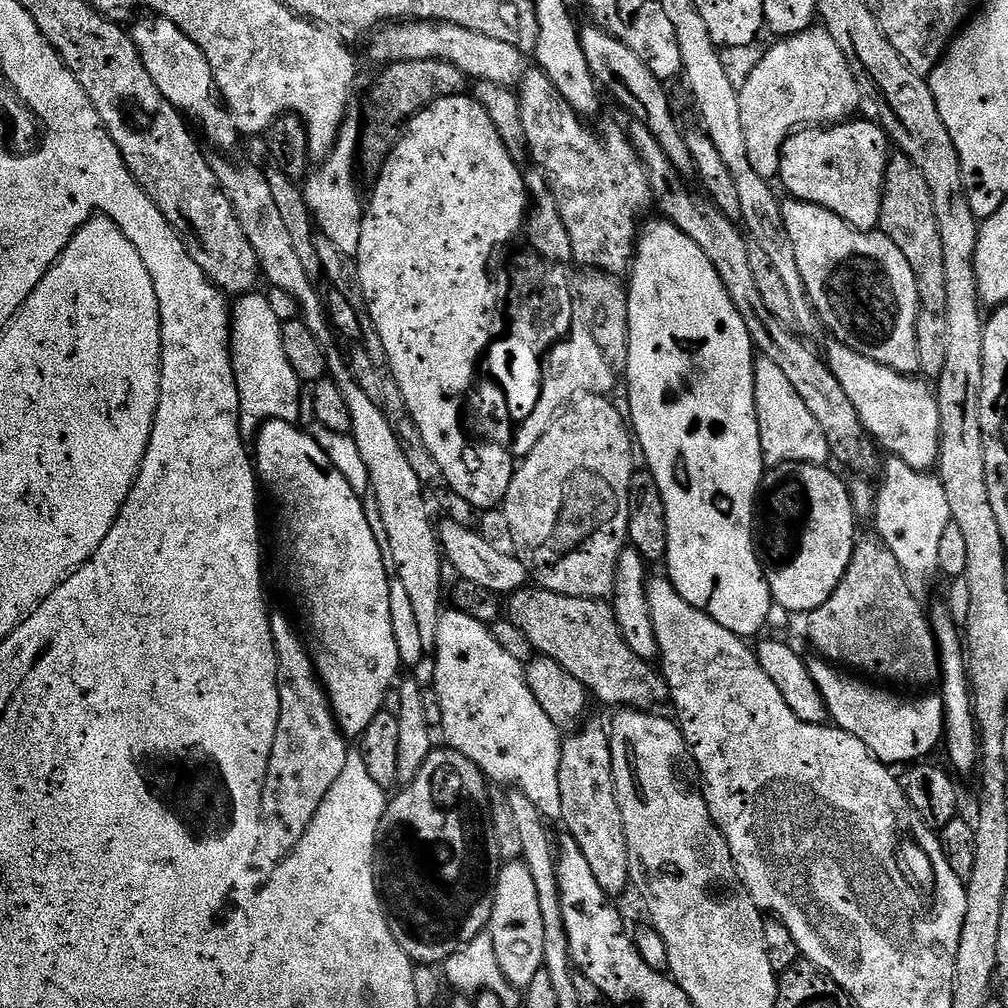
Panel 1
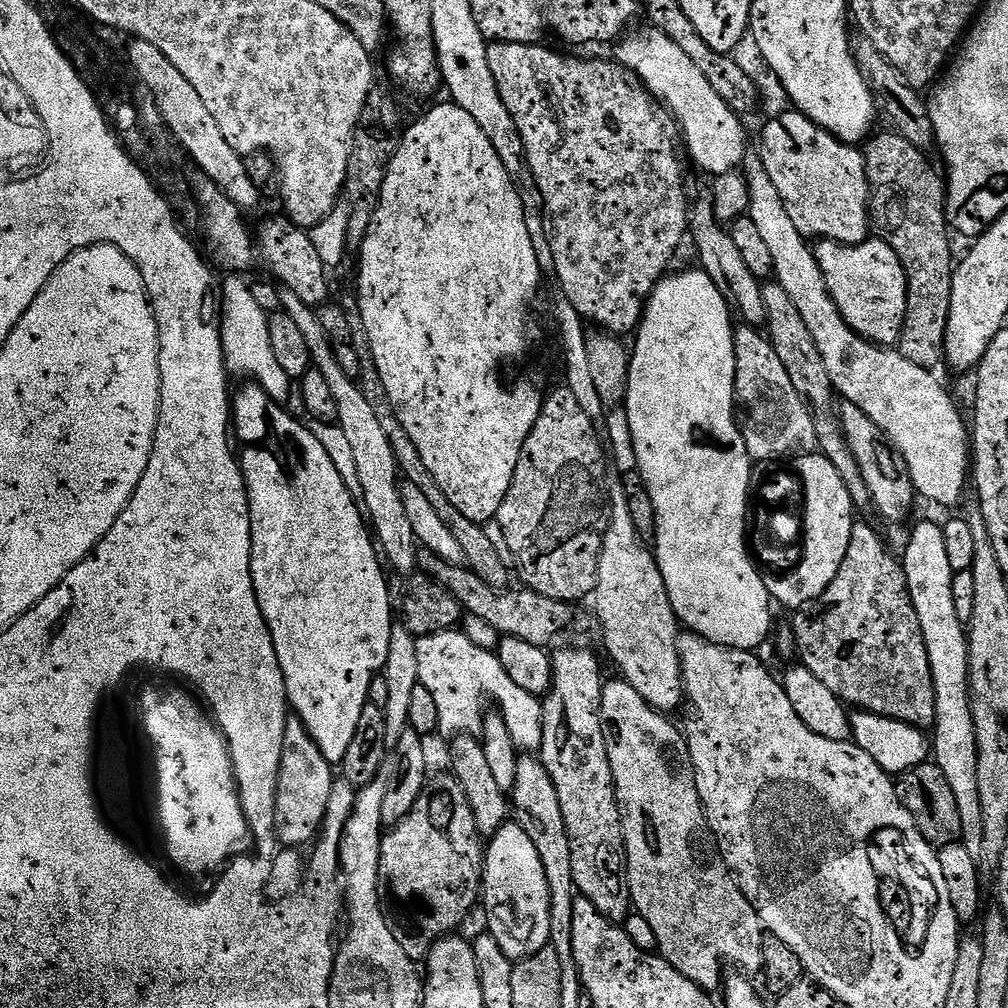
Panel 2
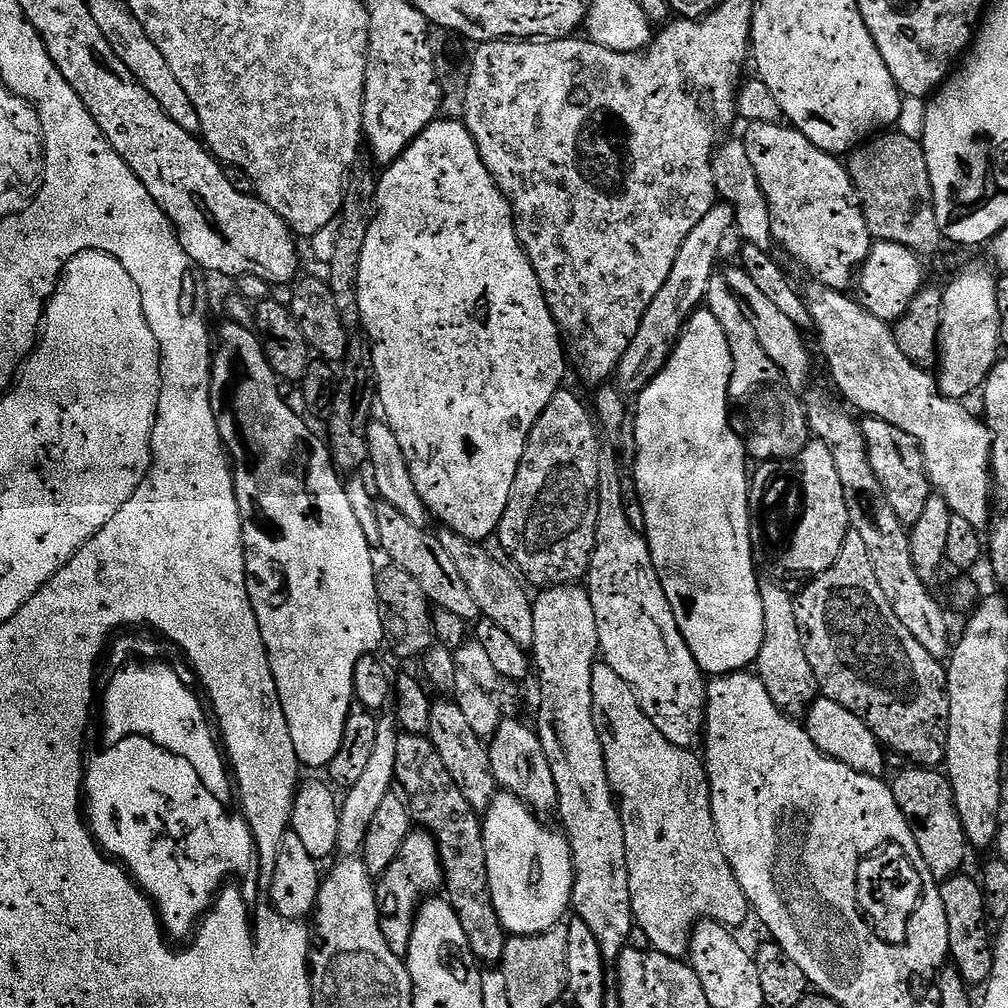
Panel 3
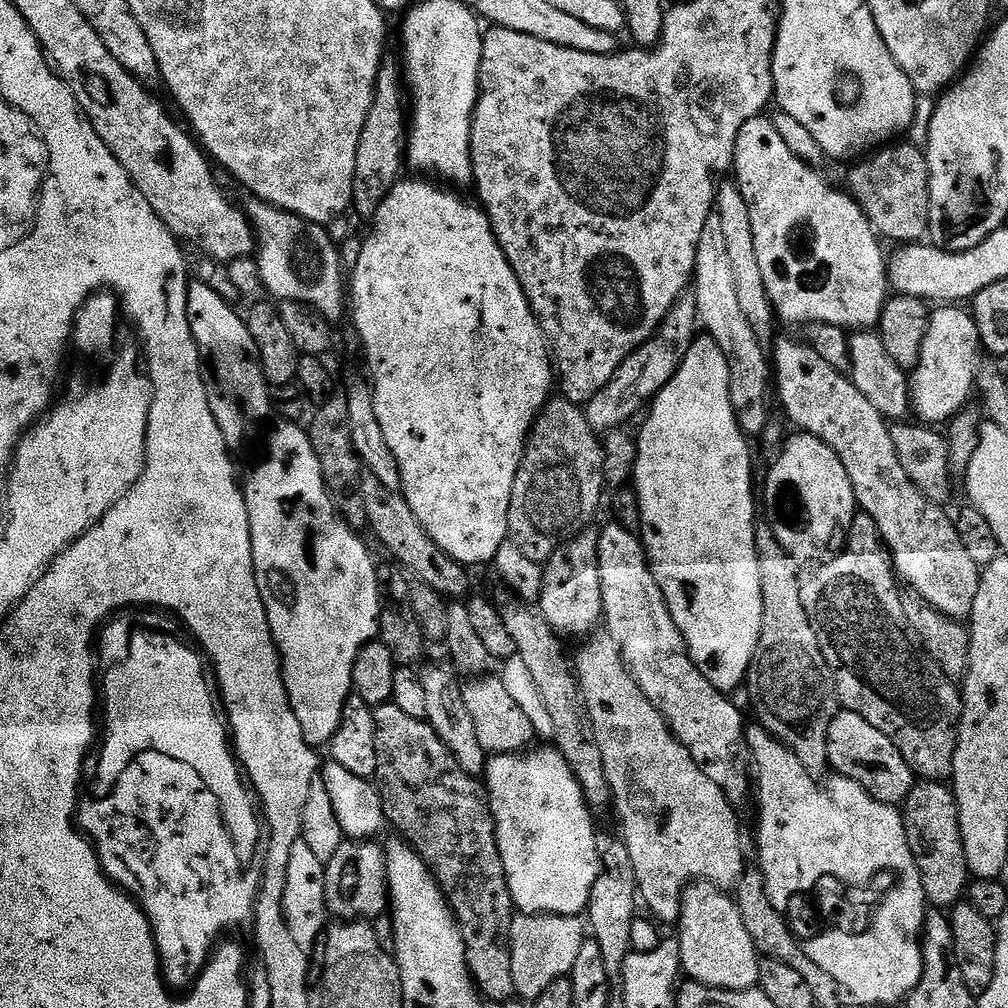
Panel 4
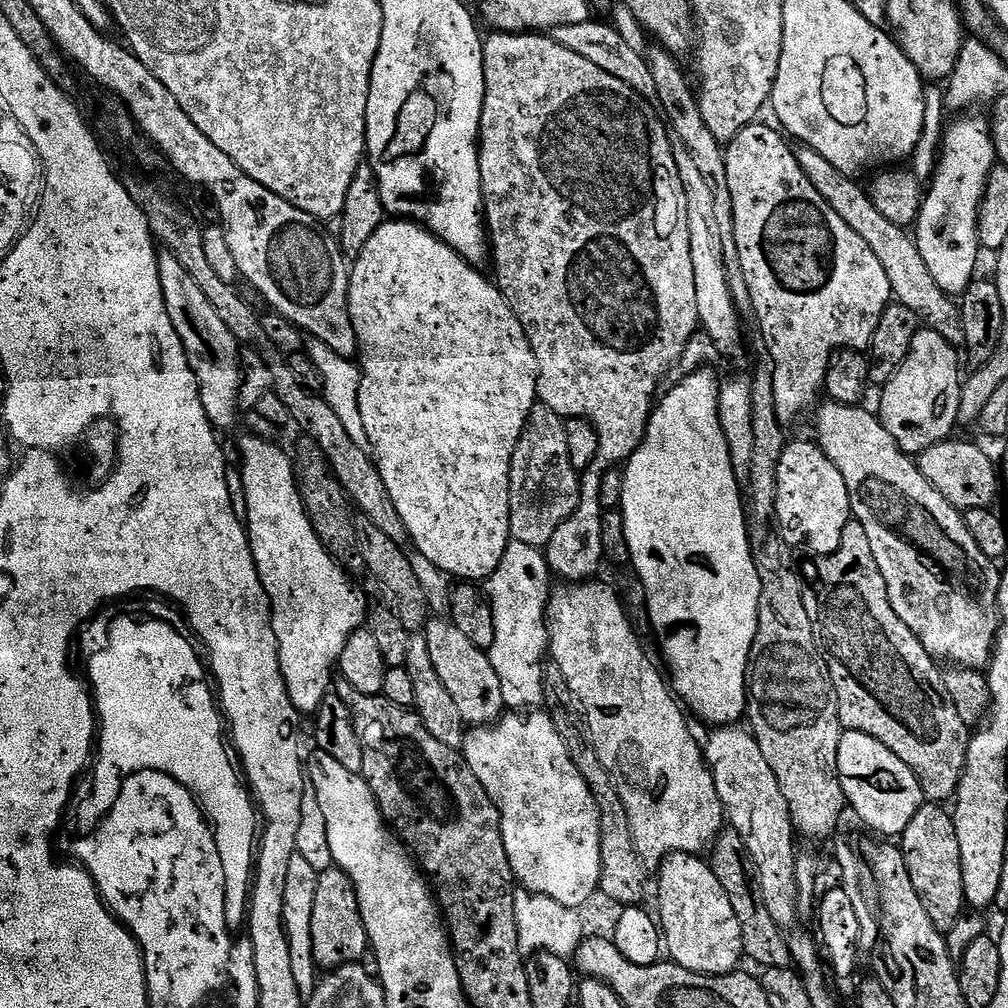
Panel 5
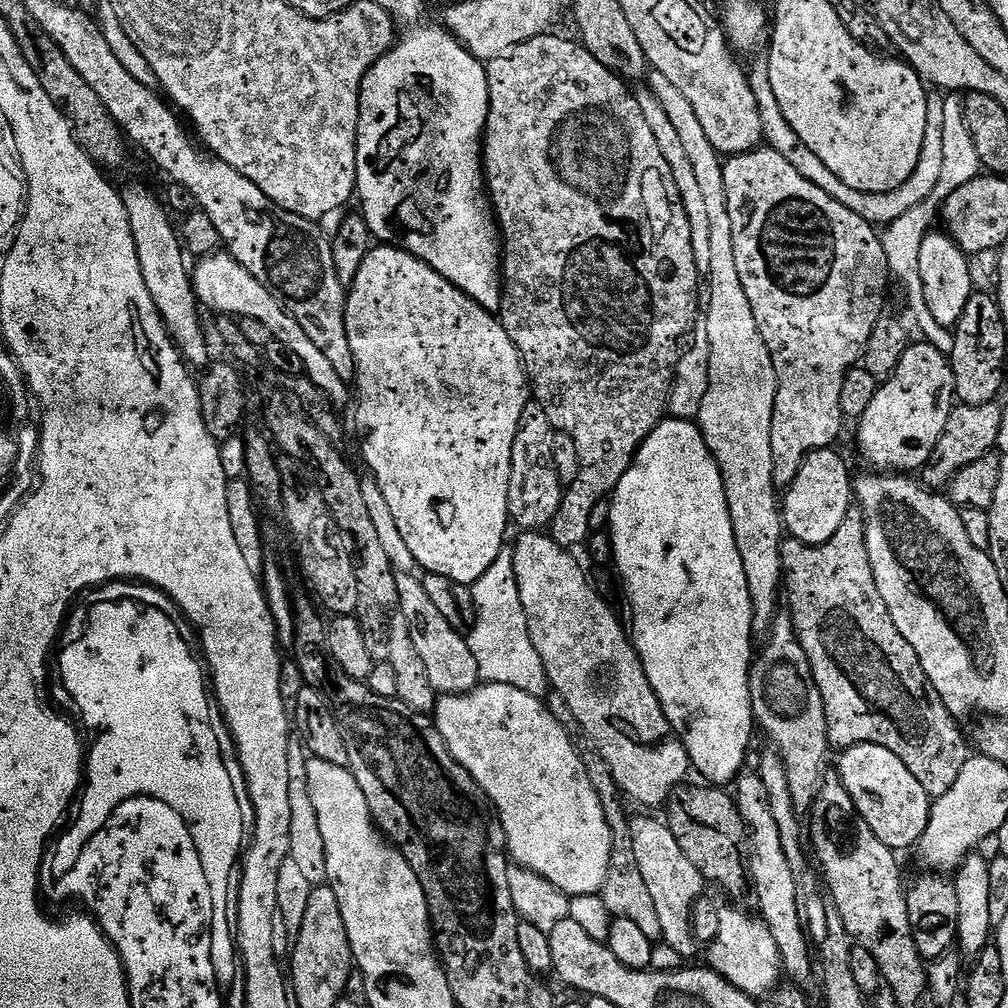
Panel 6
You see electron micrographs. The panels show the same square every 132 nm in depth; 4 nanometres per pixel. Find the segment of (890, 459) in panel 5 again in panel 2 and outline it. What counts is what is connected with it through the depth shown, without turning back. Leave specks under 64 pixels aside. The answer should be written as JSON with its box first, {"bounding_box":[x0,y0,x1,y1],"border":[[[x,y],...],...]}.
{"bounding_box":[690,198,766,326],"border":[[[704,198],[691,205],[690,208],[690,240],[696,243],[696,256],[700,259],[699,267],[718,286],[725,300],[738,313],[745,325],[760,326],[765,323],[766,306],[762,306],[762,284],[754,274],[750,274],[750,266],[742,259],[742,253],[734,247],[734,238],[730,238],[728,228],[716,216],[711,199]]]}

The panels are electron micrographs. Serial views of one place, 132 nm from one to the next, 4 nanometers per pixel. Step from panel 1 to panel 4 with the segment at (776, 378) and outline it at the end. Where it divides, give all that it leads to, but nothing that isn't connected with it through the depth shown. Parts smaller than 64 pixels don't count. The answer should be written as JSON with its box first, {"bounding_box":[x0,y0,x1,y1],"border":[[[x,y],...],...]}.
{"bounding_box":[694,218,770,438],"border":[[[709,218],[702,230],[702,236],[698,238],[698,254],[696,255],[696,271],[694,273],[694,295],[696,297],[696,313],[703,331],[711,336],[714,342],[726,354],[730,366],[730,402],[740,423],[740,429],[749,438],[759,437],[765,426],[770,423],[768,416],[768,392],[770,396],[770,358],[765,347],[760,345],[750,322],[742,315],[742,309],[738,303],[734,291],[734,277],[730,258],[726,254],[726,241],[722,231],[722,222]]]}

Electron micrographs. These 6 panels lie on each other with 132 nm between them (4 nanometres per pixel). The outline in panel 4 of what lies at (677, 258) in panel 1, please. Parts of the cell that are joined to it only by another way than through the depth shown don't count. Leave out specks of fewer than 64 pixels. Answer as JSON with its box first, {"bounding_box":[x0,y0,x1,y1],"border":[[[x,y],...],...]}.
{"bounding_box":[634,334,762,694],"border":[[[707,334],[697,335],[692,341],[686,358],[680,369],[670,378],[668,385],[651,401],[647,409],[648,421],[644,424],[636,440],[636,471],[634,473],[634,491],[640,507],[638,535],[648,553],[648,565],[652,567],[654,578],[666,598],[666,606],[682,634],[688,647],[688,656],[695,662],[697,670],[702,673],[719,692],[732,694],[736,687],[745,683],[748,667],[754,658],[758,638],[762,634],[762,582],[758,578],[758,558],[756,552],[756,529],[758,527],[758,500],[752,497],[752,452],[748,449],[749,437],[740,429],[740,423],[730,402],[730,366],[726,354]]]}

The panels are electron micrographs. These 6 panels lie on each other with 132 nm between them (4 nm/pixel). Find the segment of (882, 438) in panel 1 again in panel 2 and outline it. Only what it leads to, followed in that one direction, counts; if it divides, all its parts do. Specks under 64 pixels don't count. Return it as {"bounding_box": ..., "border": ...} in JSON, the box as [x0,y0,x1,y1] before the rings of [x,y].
{"bounding_box":[615,27,970,508],"border":[[[643,27],[637,32],[629,31],[615,41],[615,63],[622,68],[627,68],[629,73],[647,88],[652,99],[667,109],[671,119],[678,125],[682,140],[684,135],[684,140],[688,143],[687,159],[689,161],[692,159],[702,171],[709,172],[709,177],[715,178],[727,172],[735,172],[745,159],[743,171],[748,181],[746,215],[756,223],[758,235],[764,239],[767,248],[770,249],[770,255],[774,258],[772,272],[775,281],[782,286],[782,290],[786,290],[786,294],[790,294],[795,309],[802,314],[802,319],[806,322],[811,337],[814,338],[814,345],[826,364],[826,371],[835,391],[844,400],[854,402],[854,406],[858,406],[858,410],[862,410],[862,414],[866,414],[866,418],[870,418],[870,422],[874,422],[878,430],[882,430],[887,440],[902,454],[910,470],[910,478],[916,487],[917,497],[924,499],[925,496],[930,503],[941,504],[944,508],[954,507],[963,498],[964,487],[967,484],[969,487],[970,484],[970,428],[966,420],[964,424],[963,418],[960,417],[951,394],[940,385],[939,378],[929,369],[914,366],[914,362],[907,360],[899,350],[871,344],[870,341],[864,340],[848,325],[846,318],[842,318],[834,298],[830,298],[830,290],[816,261],[813,245],[801,234],[798,226],[794,226],[790,214],[786,214],[786,202],[782,202],[782,194],[778,194],[778,186],[770,182],[770,174],[766,174],[764,163],[759,155],[748,156],[748,136],[744,133],[743,122],[740,121],[743,119],[734,110],[730,110],[730,106],[726,106],[722,98],[718,98],[714,86],[706,82],[706,74],[702,74],[698,66],[690,62],[690,57],[675,42],[670,42],[666,34],[662,34],[654,27]]]}

